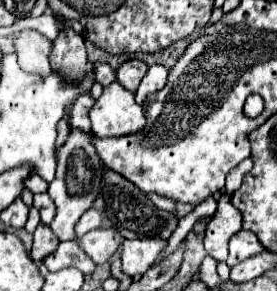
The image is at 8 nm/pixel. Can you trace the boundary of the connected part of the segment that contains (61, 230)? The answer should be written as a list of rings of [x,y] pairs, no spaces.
[[[84,92],[82,96],[78,96],[78,100],[72,104],[70,108],[70,136],[64,142],[64,146],[60,146],[56,150],[56,160],[58,160],[58,170],[56,170],[56,178],[50,182],[48,186],[48,194],[56,204],[56,216],[50,224],[50,228],[54,230],[54,234],[60,240],[74,240],[74,224],[78,222],[78,218],[92,206],[98,188],[94,186],[94,174],[102,174],[102,160],[98,158],[92,142],[90,142],[90,118],[88,112],[94,106],[94,98],[90,96],[90,92]]]

